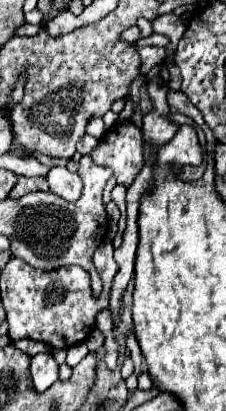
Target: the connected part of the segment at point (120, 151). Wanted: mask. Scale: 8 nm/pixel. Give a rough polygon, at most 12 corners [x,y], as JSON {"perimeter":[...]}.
{"perimeter":[[113,125],[91,151],[129,187],[143,167],[141,129]]}

